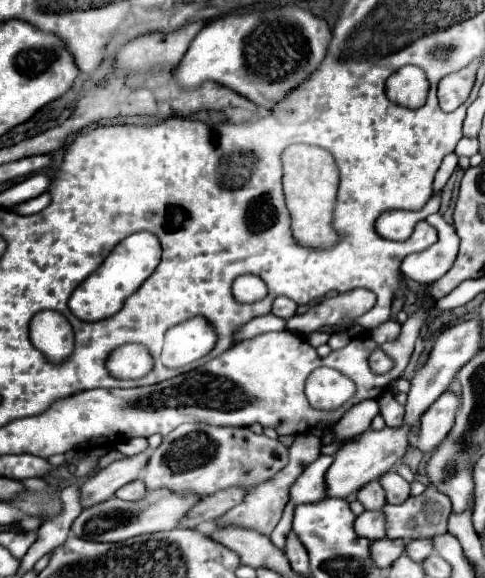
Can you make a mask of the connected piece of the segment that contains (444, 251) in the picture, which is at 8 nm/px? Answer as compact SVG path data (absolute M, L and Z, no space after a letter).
M439 213L429 215L425 221L437 229L439 241L425 251L405 257L401 263L401 273L419 283L433 283L453 267L453 261L457 257L459 237L453 225L445 223Z

